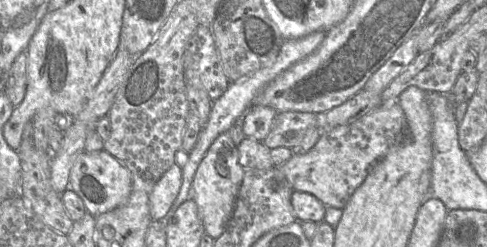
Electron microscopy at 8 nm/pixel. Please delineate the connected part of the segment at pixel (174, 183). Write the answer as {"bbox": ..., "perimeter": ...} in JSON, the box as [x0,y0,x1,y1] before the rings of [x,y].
{"bbox":[150,164,183,220],"perimeter":[[[173,164],[158,180],[150,194],[150,214],[153,220],[162,219],[176,200],[183,180],[183,169]]]}

